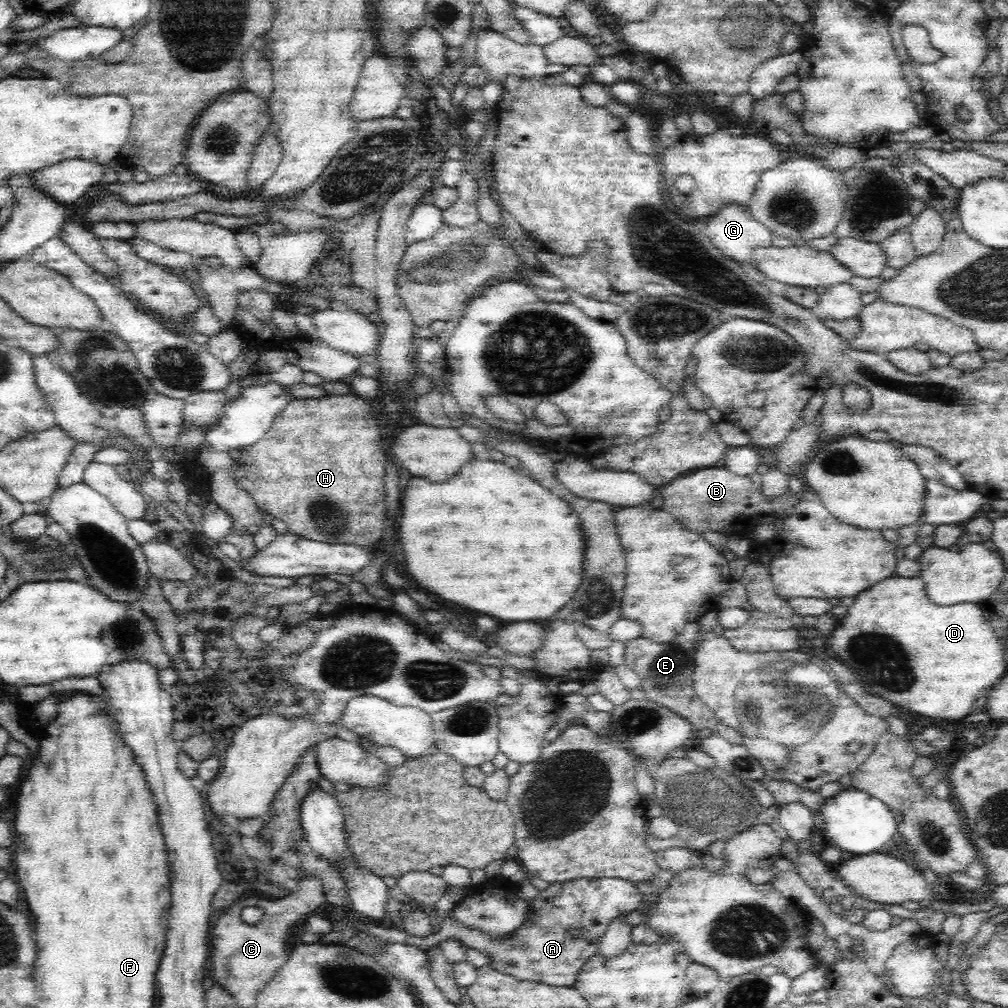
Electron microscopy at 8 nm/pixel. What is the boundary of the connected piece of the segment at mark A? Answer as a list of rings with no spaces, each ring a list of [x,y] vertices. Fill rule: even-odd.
[[[580,877],[579,879],[569,880],[563,883],[549,883],[543,891],[539,891],[538,896],[530,903],[530,911],[526,916],[525,923],[518,928],[515,933],[507,937],[492,937],[484,931],[478,929],[468,929],[458,921],[452,919],[449,912],[441,922],[441,927],[437,933],[430,933],[425,937],[410,936],[404,929],[396,924],[392,928],[385,928],[371,923],[359,923],[358,929],[364,931],[380,940],[388,943],[403,943],[408,946],[415,946],[419,949],[429,949],[431,946],[439,945],[444,940],[459,940],[466,948],[475,948],[482,954],[491,958],[489,964],[494,970],[513,976],[516,980],[530,980],[542,984],[556,987],[574,987],[573,984],[578,978],[582,967],[587,960],[597,953],[600,940],[606,932],[608,925],[617,917],[624,916],[640,907],[643,894],[639,891],[636,883],[622,879],[589,879]]]

